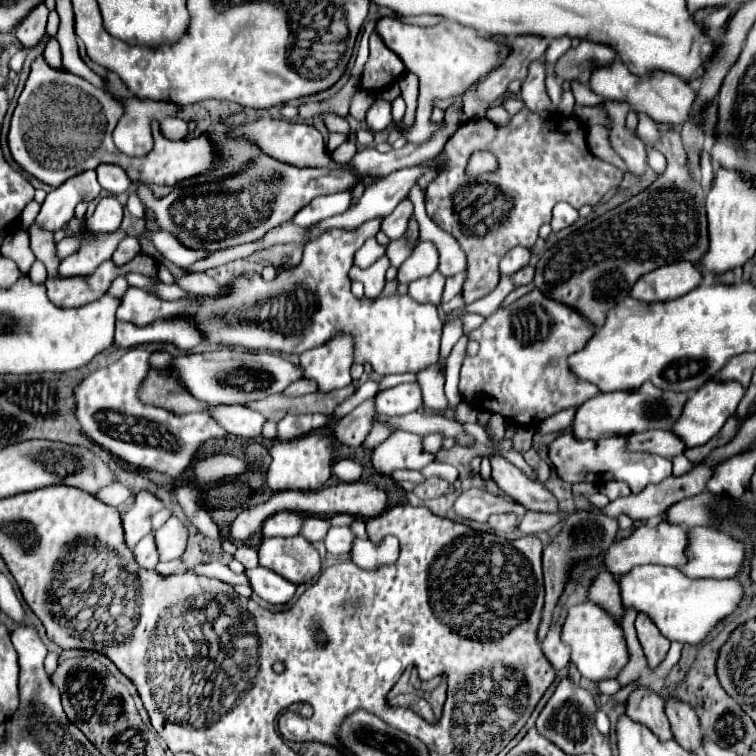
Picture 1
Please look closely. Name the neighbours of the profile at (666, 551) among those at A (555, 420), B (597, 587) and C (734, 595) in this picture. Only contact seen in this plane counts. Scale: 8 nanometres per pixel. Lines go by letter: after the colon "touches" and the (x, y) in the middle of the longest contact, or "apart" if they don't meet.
A: apart
B: touches (612, 574)
C: touches (649, 564)

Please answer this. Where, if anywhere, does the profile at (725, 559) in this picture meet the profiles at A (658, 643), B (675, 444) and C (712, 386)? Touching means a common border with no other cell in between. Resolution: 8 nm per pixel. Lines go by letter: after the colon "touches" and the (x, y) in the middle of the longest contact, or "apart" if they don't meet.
A: apart
B: apart
C: apart

